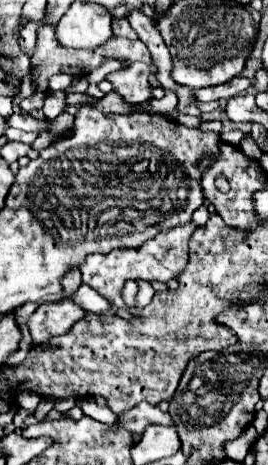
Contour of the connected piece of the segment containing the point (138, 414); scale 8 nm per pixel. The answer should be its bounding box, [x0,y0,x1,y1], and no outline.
[119,404,175,434]

